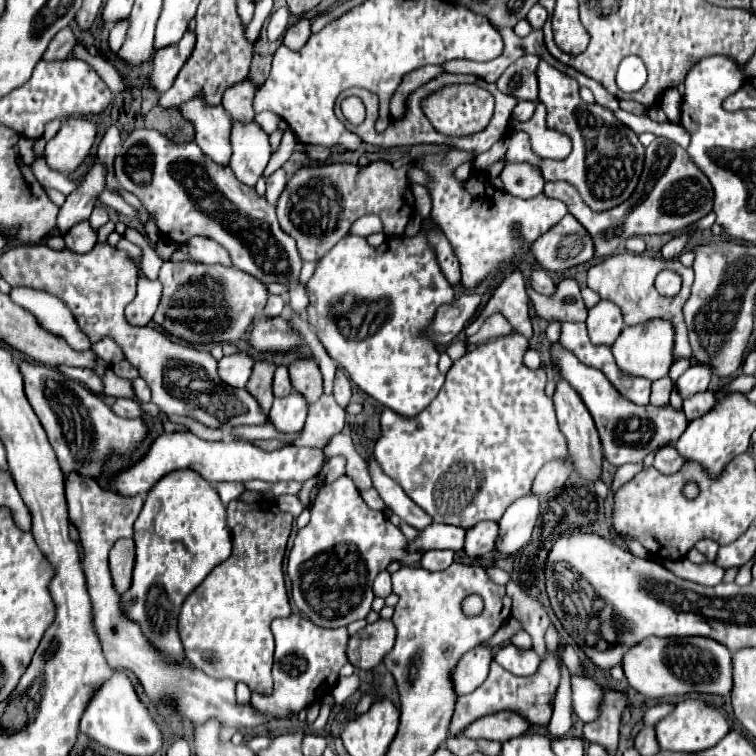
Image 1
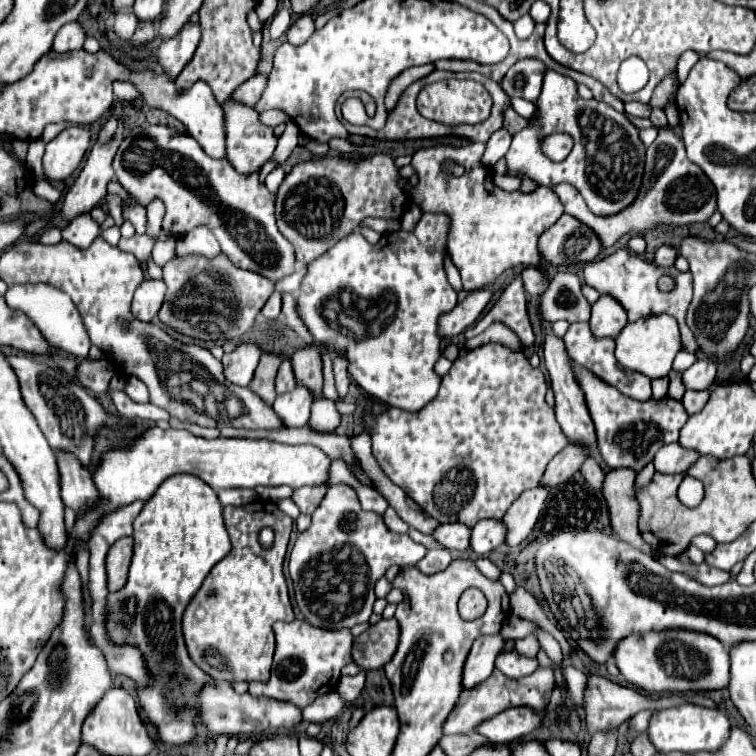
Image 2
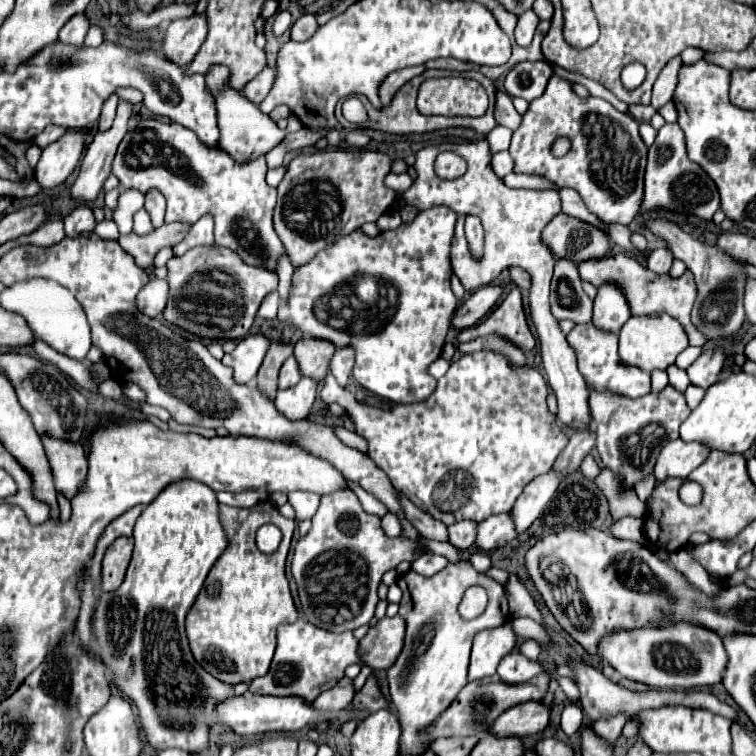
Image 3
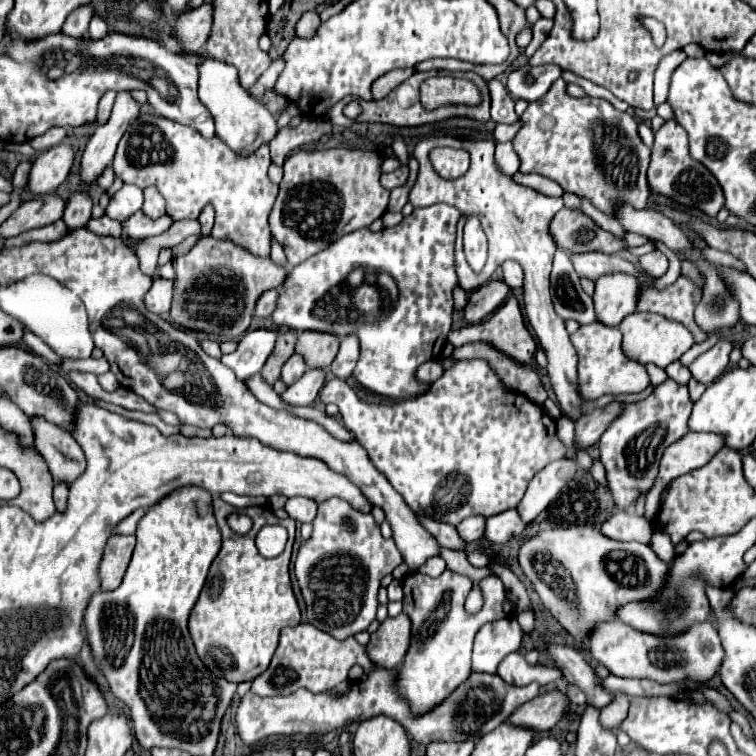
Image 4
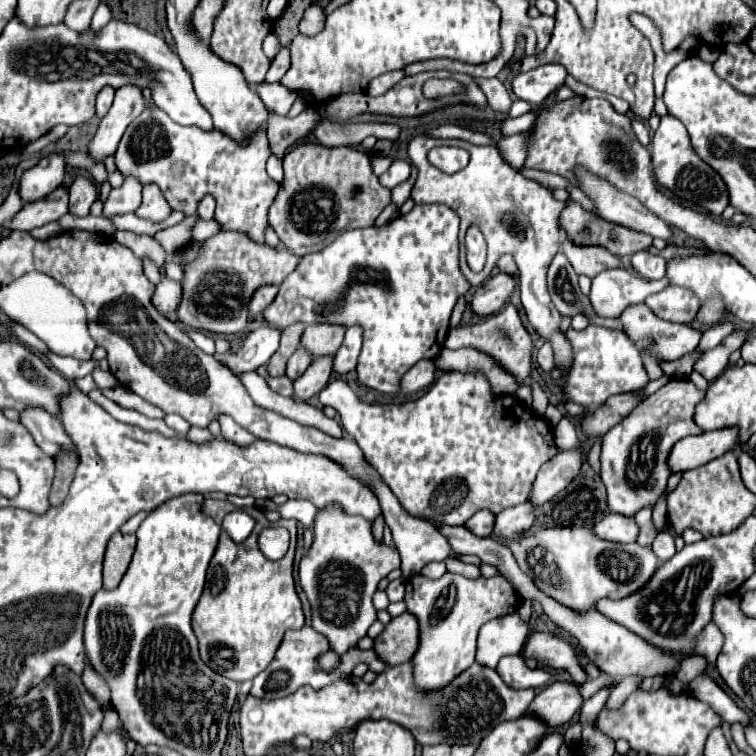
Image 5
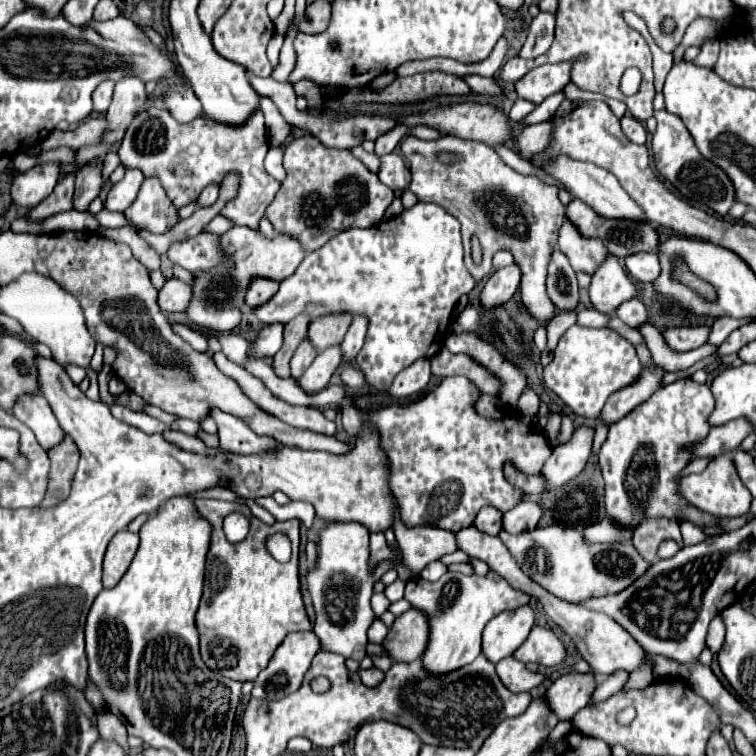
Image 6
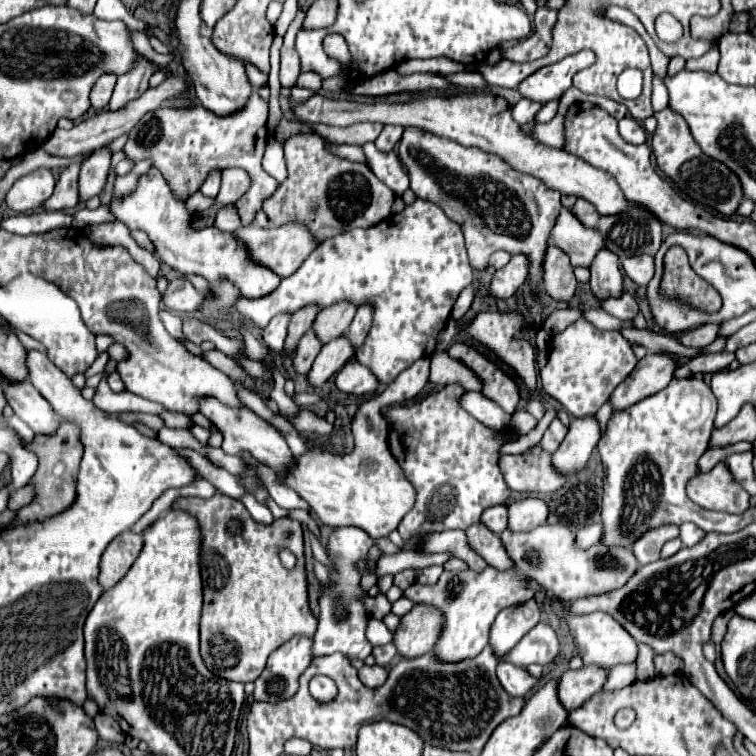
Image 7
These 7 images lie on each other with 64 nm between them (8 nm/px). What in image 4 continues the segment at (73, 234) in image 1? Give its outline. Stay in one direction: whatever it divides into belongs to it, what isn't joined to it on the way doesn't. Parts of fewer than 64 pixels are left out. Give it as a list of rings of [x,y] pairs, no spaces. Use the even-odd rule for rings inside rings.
[[[80,188],[76,192],[72,192],[66,210],[64,210],[64,222],[70,230],[76,228],[84,228],[86,222],[90,220],[90,210],[92,210],[92,196],[88,194],[88,190]]]

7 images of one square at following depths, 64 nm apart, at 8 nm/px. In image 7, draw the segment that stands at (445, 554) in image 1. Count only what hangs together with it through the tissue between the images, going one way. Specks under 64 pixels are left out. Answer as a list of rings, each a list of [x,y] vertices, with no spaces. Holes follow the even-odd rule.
[[[430,566],[430,568],[424,568],[424,570],[416,570],[416,582],[432,586],[434,582],[438,582],[442,572],[444,572],[442,566]]]

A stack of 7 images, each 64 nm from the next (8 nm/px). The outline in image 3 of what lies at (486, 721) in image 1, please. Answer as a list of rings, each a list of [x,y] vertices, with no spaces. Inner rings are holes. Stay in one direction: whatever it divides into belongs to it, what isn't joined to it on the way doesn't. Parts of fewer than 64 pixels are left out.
[[[524,702],[518,704],[502,714],[492,726],[494,734],[498,736],[528,736],[542,732],[550,724],[552,716],[552,706],[544,702]]]

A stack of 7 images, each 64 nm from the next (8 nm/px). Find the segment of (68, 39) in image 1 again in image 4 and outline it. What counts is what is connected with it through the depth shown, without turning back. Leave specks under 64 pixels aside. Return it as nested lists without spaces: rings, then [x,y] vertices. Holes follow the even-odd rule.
[[[86,4],[86,6],[78,6],[78,10],[74,10],[74,14],[68,14],[62,32],[68,36],[86,36],[88,34],[88,24],[90,18],[94,16],[94,6]]]

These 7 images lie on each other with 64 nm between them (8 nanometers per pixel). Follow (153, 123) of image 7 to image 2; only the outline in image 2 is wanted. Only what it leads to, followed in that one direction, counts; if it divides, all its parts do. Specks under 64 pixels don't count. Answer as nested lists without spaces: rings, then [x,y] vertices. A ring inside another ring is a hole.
[[[144,122],[142,126],[130,130],[124,136],[114,158],[114,172],[116,172],[116,180],[124,186],[124,190],[128,194],[134,194],[142,206],[146,206],[154,198],[160,198],[164,202],[166,214],[164,214],[162,228],[172,232],[174,236],[184,236],[194,226],[206,224],[216,236],[216,240],[220,242],[220,248],[228,254],[228,258],[236,266],[254,270],[274,282],[294,272],[294,262],[296,262],[294,250],[290,242],[276,228],[274,194],[270,194],[264,182],[260,182],[260,170],[256,170],[252,176],[238,174],[226,158],[210,158],[190,134],[178,132],[176,128],[170,128],[170,126]]]

